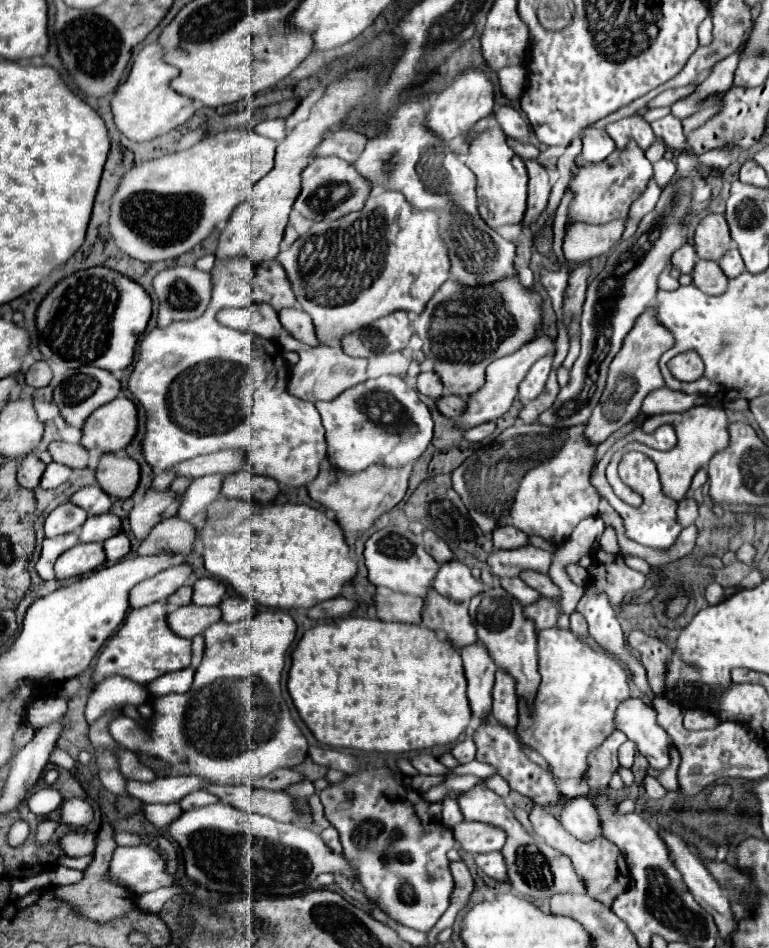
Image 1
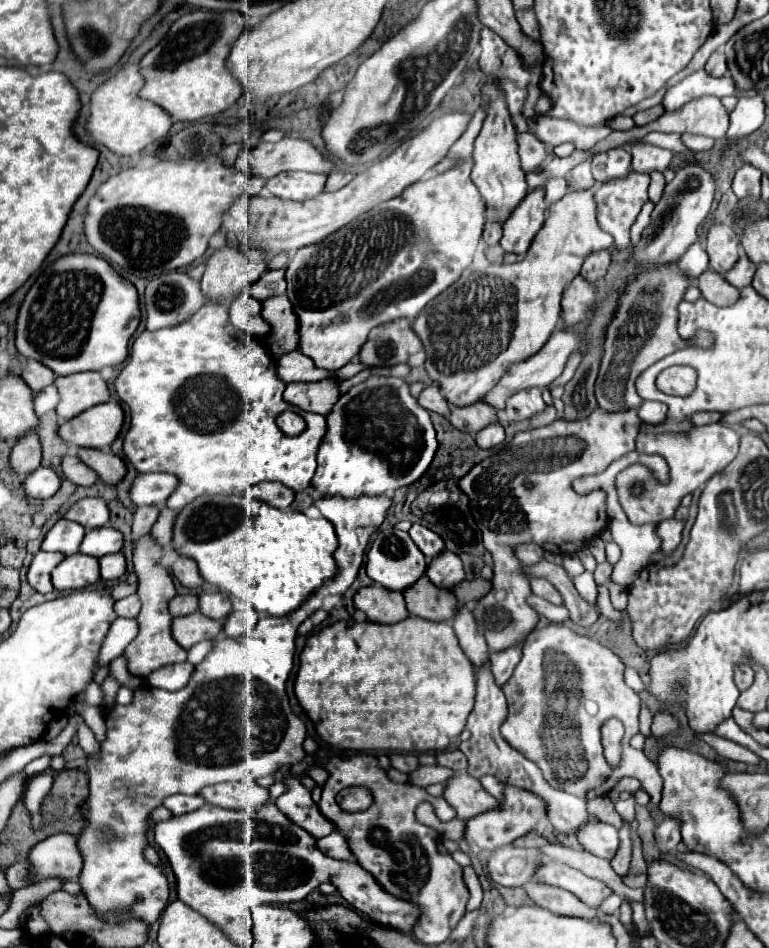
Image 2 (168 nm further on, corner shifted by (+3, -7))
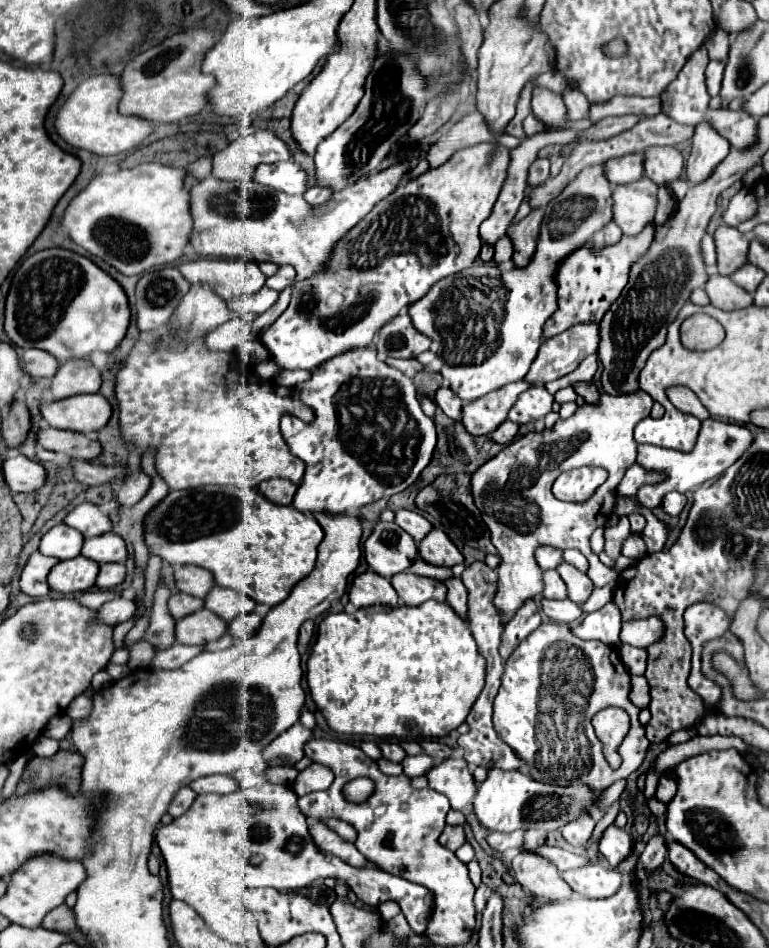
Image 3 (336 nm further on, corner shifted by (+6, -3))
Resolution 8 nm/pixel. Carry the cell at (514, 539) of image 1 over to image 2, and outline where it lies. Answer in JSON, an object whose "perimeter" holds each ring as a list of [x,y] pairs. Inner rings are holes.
{"perimeter":[[[523,543],[523,545],[515,547],[515,553],[523,565],[533,565],[533,563],[539,563],[543,559],[545,549],[539,545],[533,545],[533,543]]]}

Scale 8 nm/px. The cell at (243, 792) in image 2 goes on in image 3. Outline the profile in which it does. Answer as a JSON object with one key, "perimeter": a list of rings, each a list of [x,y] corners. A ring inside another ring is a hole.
{"perimeter":[[[232,775],[200,777],[194,783],[190,783],[190,787],[196,793],[218,793],[218,795],[228,795],[228,793],[234,793],[236,789],[240,789],[236,777],[232,777]]]}

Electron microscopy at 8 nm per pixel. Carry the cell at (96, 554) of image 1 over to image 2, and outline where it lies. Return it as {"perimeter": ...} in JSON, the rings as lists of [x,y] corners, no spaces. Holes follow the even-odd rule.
{"perimeter":[[[75,553],[63,559],[51,573],[53,587],[57,591],[83,589],[87,585],[95,585],[99,581],[99,561],[95,557]]]}

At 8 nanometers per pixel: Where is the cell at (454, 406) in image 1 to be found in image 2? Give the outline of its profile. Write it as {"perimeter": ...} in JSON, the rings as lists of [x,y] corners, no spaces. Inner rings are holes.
{"perimeter":[[[479,401],[479,403],[469,405],[469,407],[453,407],[449,421],[453,423],[453,427],[457,427],[461,431],[477,433],[483,427],[497,423],[499,421],[497,413],[499,411],[493,411],[493,407],[489,407],[489,403]]]}

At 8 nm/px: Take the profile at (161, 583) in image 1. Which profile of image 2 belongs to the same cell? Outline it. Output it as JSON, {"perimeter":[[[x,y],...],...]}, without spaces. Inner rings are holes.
{"perimeter":[[[129,595],[125,599],[119,599],[115,603],[115,609],[119,617],[137,617],[141,611],[141,601],[137,595]]]}

